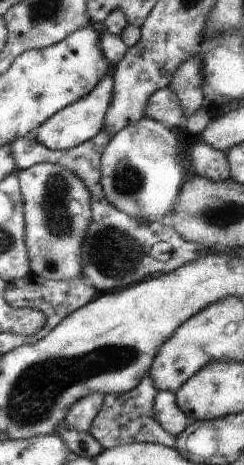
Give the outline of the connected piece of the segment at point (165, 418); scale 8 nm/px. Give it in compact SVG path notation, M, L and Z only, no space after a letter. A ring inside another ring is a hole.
M158 391L153 404L153 413L158 424L174 437L190 423L184 412L178 408L176 395L170 391Z

